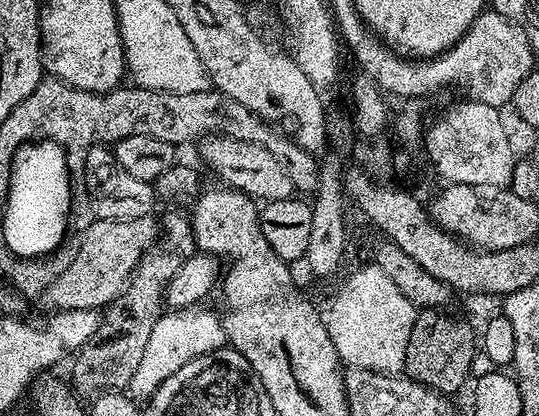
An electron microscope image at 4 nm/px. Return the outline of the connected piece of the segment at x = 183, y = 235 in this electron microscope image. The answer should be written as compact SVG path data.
M173 209L169 215L169 228L160 232L159 238L153 246L146 248L144 255L137 261L137 268L129 278L124 291L104 308L100 329L82 345L76 352L73 363L74 388L82 387L85 391L102 389L128 388L131 377L135 377L135 369L139 360L143 358L143 349L147 349L147 340L151 337L151 329L161 320L165 290L185 260L191 258L198 250L193 240L193 228L188 214Z

